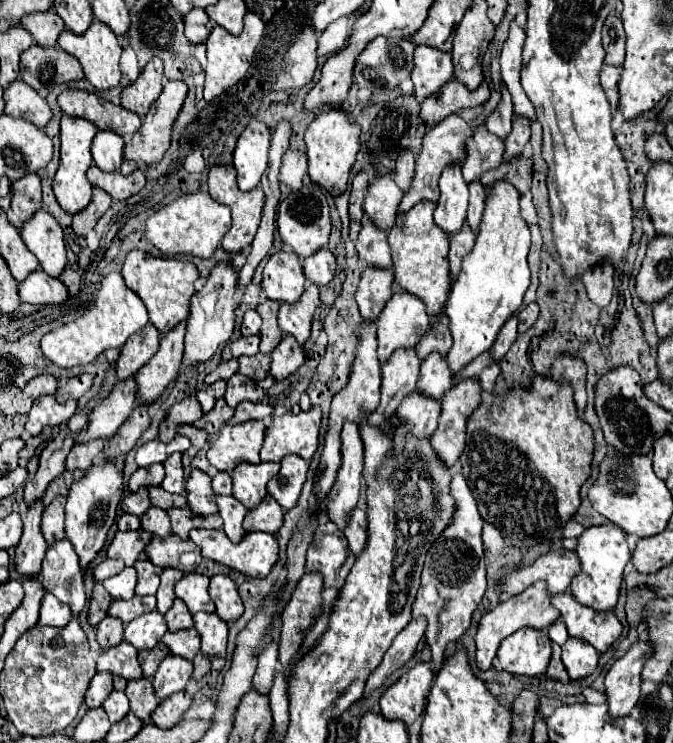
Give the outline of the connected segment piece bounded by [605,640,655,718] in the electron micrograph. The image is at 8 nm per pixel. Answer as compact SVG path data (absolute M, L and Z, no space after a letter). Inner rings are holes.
M637 640L629 652L619 658L605 676L605 692L609 698L609 712L613 718L629 716L641 698L641 670L647 658L655 654L649 640Z

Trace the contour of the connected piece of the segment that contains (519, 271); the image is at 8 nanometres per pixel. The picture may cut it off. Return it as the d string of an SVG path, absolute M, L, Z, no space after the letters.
M495 182L481 220L481 232L475 248L465 256L461 274L451 286L445 314L453 334L453 348L447 354L451 372L459 372L475 356L487 352L497 338L499 328L523 304L523 294L529 288L527 252L531 234L527 222L519 214L519 192L509 182Z

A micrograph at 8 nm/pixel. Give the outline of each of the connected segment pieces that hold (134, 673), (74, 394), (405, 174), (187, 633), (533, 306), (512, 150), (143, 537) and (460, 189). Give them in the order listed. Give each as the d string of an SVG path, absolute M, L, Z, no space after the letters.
M121 642L121 646L109 648L99 654L97 658L97 672L111 672L115 676L123 676L125 680L143 678L143 670L137 660L137 648L129 642Z
M79 374L75 378L69 378L65 380L57 392L55 392L55 398L59 402L67 402L67 400L79 400L89 388L91 388L91 382L93 382L93 376L91 374Z
M403 150L403 154L397 158L393 180L403 192L407 192L411 188L413 176L415 176L415 156L413 156L413 152Z
M195 628L179 630L179 632L167 632L161 642L165 642L173 654L183 656L187 660L193 660L199 654L199 634Z
M531 302L531 304L525 306L523 310L519 310L519 314L517 314L517 318L519 318L519 332L521 332L521 334L527 332L527 330L535 324L537 316L539 316L539 306L537 306L537 302Z
M513 118L513 130L511 134L505 138L505 160L507 158L515 158L515 154L523 154L525 144L529 142L531 136L531 122L527 118Z
M145 530L135 532L117 532L113 542L107 548L109 558L119 558L125 562L125 566L133 566L139 554L147 548L153 534L147 534Z
M461 166L445 168L439 188L441 198L435 208L435 224L447 234L457 234L465 224L469 204L469 188L461 176Z

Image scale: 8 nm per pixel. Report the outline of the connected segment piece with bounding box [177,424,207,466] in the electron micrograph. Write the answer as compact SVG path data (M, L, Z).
M189 424L179 426L177 432L179 432L181 436L187 436L187 438L191 440L191 448L189 448L187 452L183 452L183 466L189 466L189 462L193 460L193 456L195 456L201 448L205 448L205 444L207 444L207 432L205 432L205 430L199 430L199 428L195 428L195 426L189 426Z

